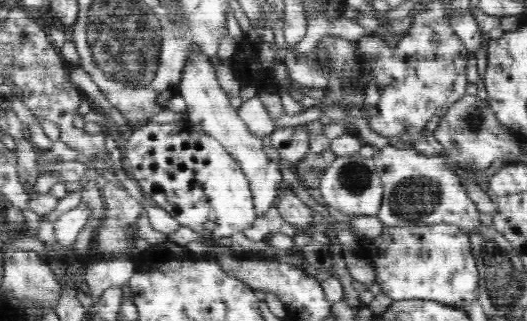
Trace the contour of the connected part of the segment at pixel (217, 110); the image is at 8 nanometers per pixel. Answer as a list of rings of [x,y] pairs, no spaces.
[[[193,54],[189,64],[185,66],[183,78],[180,80],[180,95],[187,103],[187,113],[189,113],[188,121],[193,125],[197,125],[205,133],[216,138],[221,145],[232,154],[233,159],[244,170],[245,177],[252,186],[253,203],[256,206],[256,215],[267,214],[269,209],[273,207],[277,198],[277,192],[283,185],[283,177],[281,174],[282,165],[279,166],[272,158],[269,158],[264,144],[266,141],[261,140],[245,122],[241,121],[237,115],[237,109],[231,107],[229,97],[221,88],[217,80],[216,68],[213,67],[209,58],[202,54]]]

